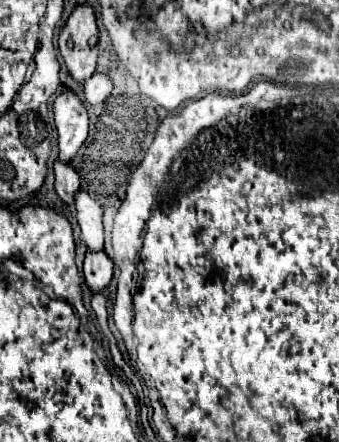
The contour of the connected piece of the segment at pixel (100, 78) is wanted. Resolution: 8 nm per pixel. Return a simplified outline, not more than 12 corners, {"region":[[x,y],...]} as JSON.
{"region":[[107,74],[85,80],[85,100],[101,104],[113,90]]}

